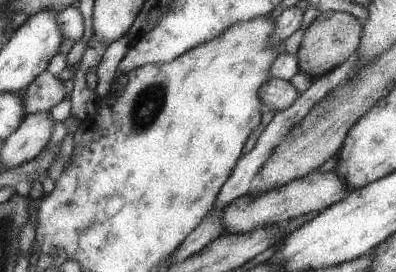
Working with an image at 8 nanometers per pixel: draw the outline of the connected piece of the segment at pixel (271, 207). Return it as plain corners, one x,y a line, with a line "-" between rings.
333,170
328,173
313,171
303,175
301,178
289,180
282,186
267,190
256,198
245,195
235,198
220,213
220,220
224,227
223,233
251,232
262,225
279,224
283,220
302,216
310,211
321,212
327,206
343,199
348,193
349,189
344,184
344,181

